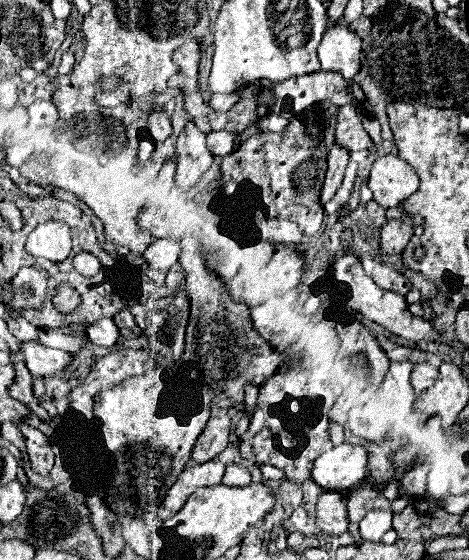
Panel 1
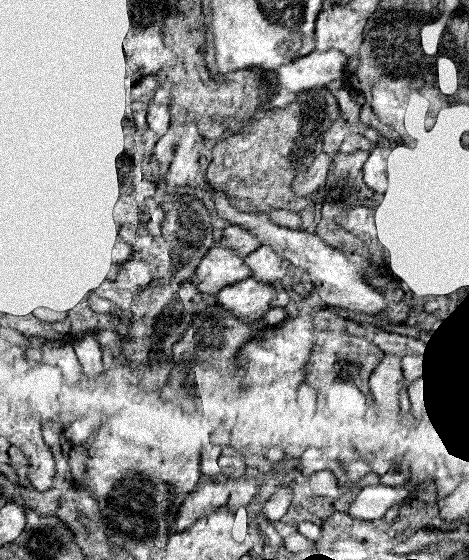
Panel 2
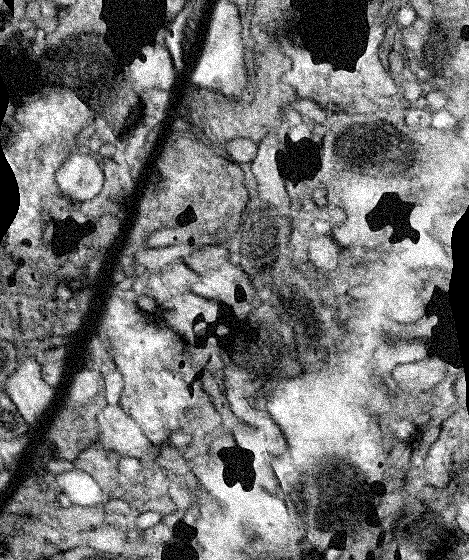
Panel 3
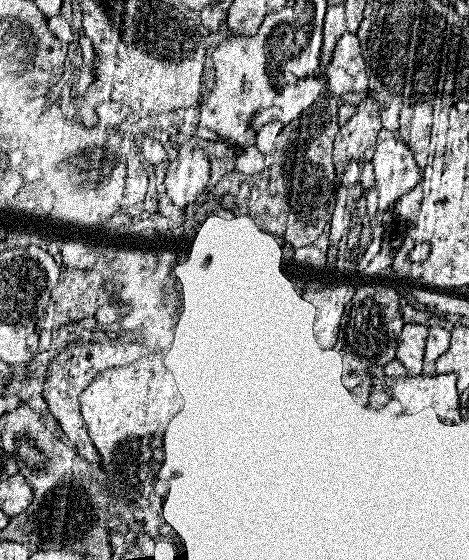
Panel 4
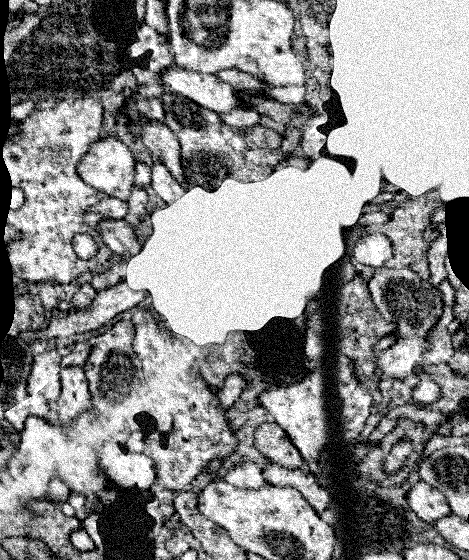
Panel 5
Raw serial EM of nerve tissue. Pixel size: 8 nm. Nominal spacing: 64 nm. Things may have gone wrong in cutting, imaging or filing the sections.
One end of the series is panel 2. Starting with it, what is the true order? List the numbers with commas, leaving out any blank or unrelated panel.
2, 3, 1, 5, 4

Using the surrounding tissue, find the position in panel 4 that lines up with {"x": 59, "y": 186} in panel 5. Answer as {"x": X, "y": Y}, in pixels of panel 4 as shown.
{"x": 441, "y": 192}

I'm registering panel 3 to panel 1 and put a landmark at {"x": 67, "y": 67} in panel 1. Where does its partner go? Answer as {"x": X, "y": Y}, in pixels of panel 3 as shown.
{"x": 396, "y": 76}

